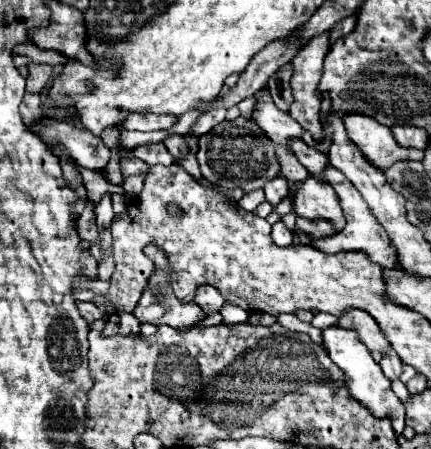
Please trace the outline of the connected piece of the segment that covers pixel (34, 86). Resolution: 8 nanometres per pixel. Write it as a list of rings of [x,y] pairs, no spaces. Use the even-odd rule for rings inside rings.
[[[28,64],[28,78],[26,78],[26,90],[28,92],[40,92],[48,80],[52,78],[52,66],[50,64]]]

